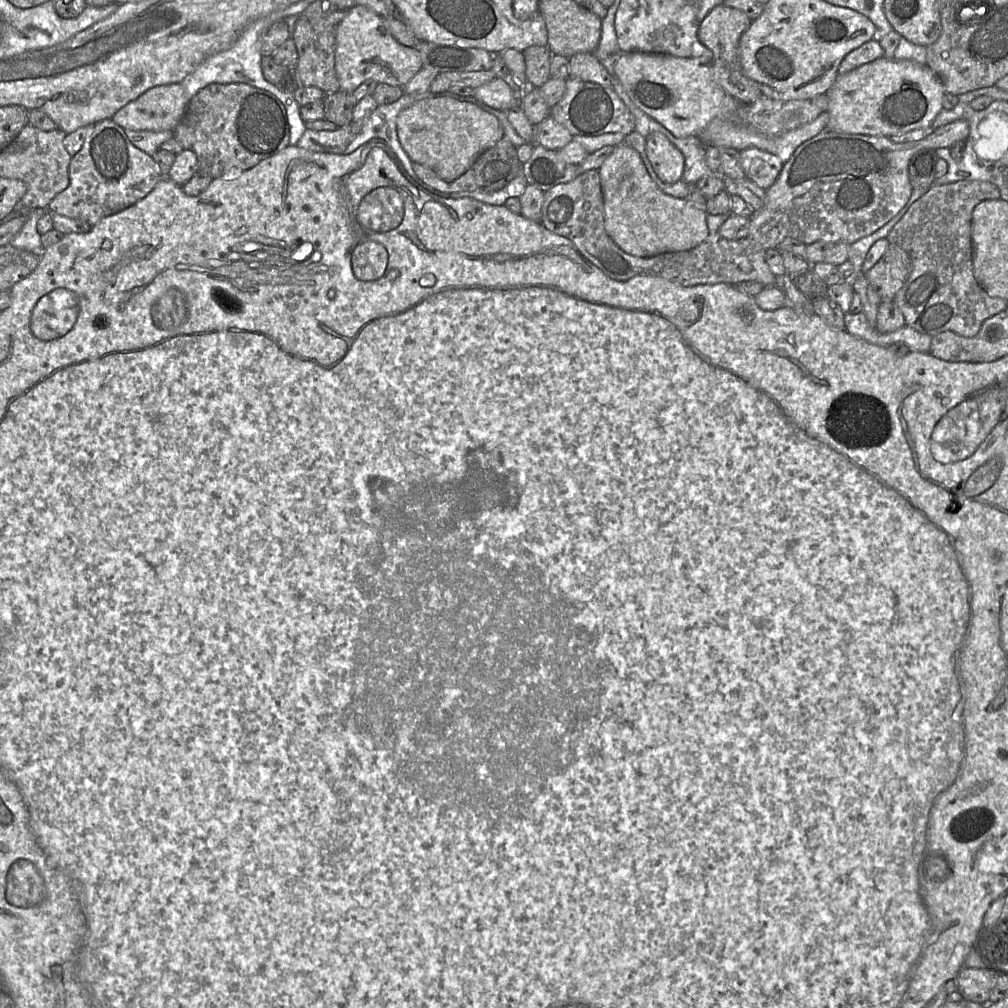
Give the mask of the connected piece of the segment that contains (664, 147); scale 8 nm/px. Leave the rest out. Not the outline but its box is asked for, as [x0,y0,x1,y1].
[645,132,685,184]

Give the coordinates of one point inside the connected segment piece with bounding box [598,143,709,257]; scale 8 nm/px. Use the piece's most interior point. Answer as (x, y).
(641, 219)

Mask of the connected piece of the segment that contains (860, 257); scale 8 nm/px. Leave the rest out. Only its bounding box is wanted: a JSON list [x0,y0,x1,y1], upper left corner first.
[845,188,929,286]

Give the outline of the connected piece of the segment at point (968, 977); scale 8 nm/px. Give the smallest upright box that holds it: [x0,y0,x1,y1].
[954,968,1002,1005]

